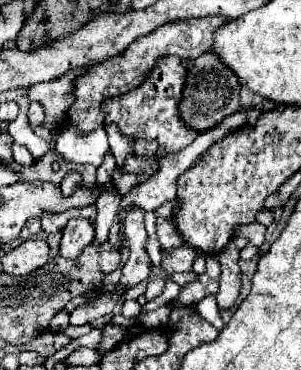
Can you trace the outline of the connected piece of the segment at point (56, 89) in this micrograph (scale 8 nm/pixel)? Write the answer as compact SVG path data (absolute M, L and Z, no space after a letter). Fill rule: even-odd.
M70 71L68 75L48 81L48 83L36 83L32 87L28 87L28 97L30 101L40 101L45 108L44 126L49 130L58 128L58 123L64 117L64 111L68 109L68 105L74 101L72 95L68 95L72 91L72 83L74 79L84 73L82 71Z

